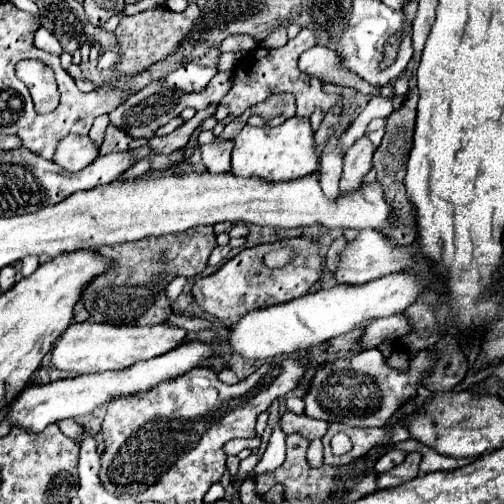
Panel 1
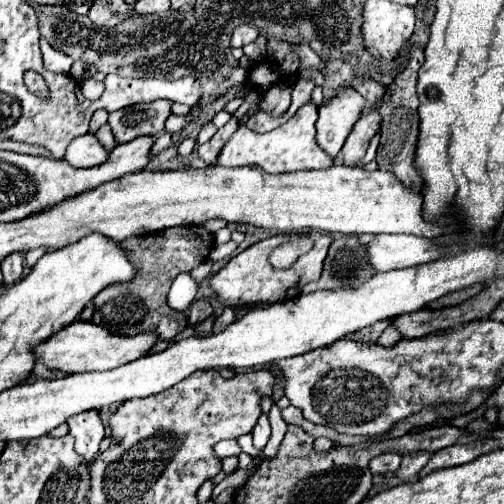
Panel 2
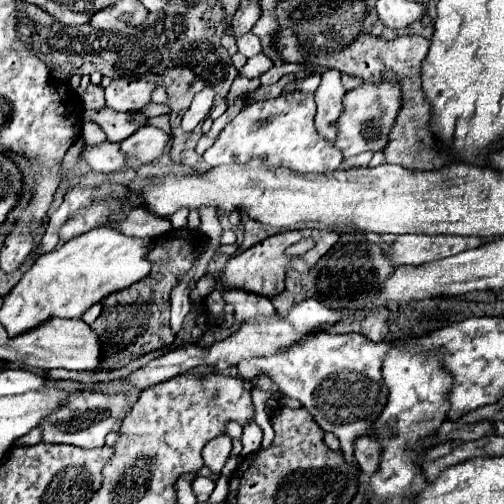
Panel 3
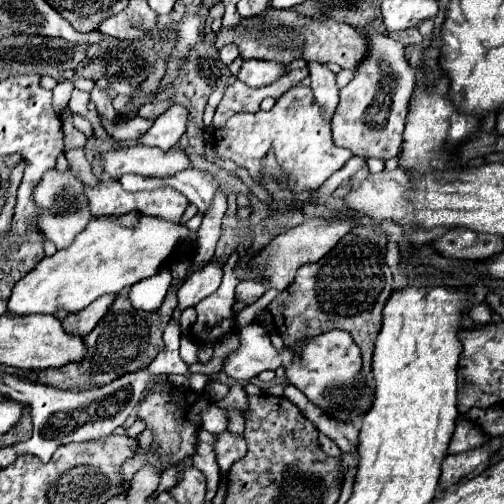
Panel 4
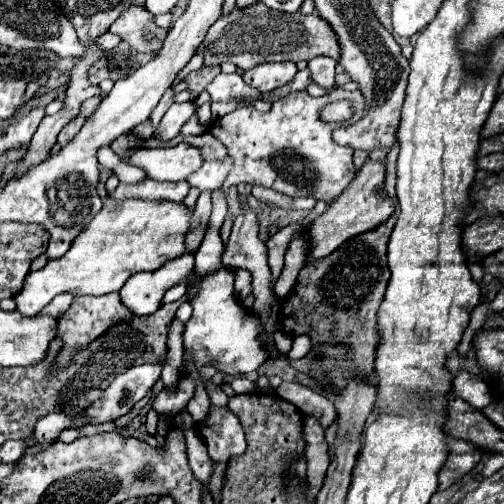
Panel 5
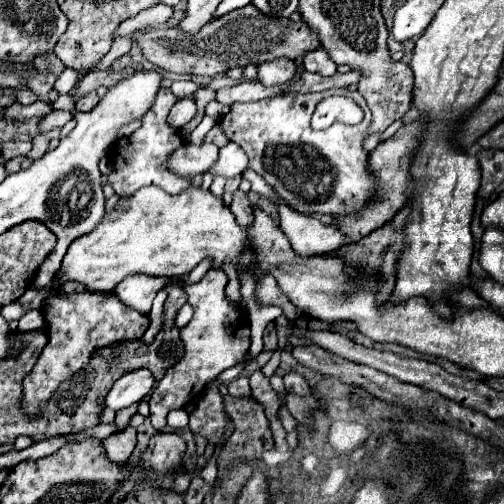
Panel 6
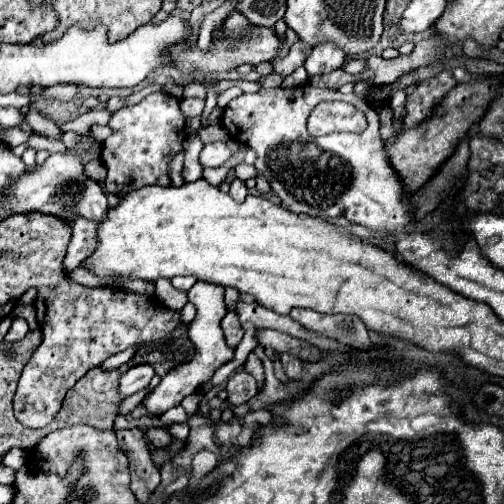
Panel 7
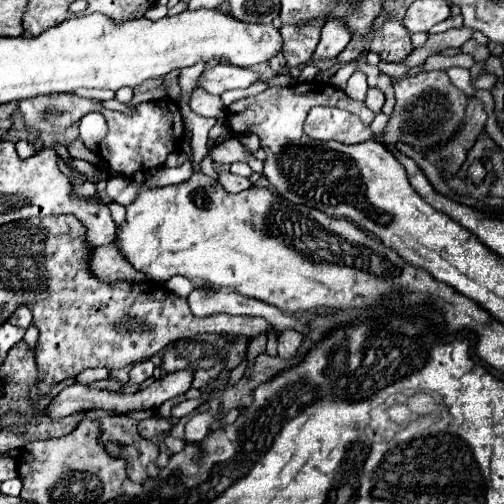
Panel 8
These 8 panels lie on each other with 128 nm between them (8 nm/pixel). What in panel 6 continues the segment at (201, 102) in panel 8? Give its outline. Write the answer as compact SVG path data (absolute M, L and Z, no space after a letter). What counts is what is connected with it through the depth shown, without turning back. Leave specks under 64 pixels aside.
M182 98L182 100L178 100L178 102L172 106L172 110L170 110L170 114L168 114L168 124L178 130L178 128L182 128L184 124L188 124L194 116L196 116L196 104L194 104L194 100Z

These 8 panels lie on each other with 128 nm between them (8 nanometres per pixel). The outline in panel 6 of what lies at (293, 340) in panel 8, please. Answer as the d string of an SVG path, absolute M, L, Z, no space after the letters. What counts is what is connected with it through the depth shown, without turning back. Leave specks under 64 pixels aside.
M290 372L284 376L284 388L286 392L292 392L292 394L298 394L298 396L308 396L312 394L312 388L308 386L308 382L304 380L304 376L296 374L296 372Z

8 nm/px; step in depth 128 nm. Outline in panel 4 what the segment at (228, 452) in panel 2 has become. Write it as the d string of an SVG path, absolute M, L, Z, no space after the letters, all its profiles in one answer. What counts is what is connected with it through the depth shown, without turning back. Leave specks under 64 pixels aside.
M200 430L200 436L198 436L198 446L196 446L196 454L192 456L192 462L194 466L204 472L206 480L208 480L208 492L206 492L206 502L210 502L216 494L216 488L218 488L218 482L220 482L220 468L218 468L218 462L216 462L216 452L214 452L214 442L216 442L216 436L206 432L206 430Z

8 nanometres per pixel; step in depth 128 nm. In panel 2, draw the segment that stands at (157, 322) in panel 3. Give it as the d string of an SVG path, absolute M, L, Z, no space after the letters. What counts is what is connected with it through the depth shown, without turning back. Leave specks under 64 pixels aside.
M202 226L168 228L160 234L128 238L120 246L128 252L130 262L136 266L136 276L130 282L110 284L94 296L92 322L108 328L108 332L124 336L134 336L144 330L156 330L160 334L160 340L172 340L180 330L186 328L186 324L184 320L180 324L176 318L176 310L166 304L170 284L180 272L190 272L208 258L208 250L214 246L214 236Z

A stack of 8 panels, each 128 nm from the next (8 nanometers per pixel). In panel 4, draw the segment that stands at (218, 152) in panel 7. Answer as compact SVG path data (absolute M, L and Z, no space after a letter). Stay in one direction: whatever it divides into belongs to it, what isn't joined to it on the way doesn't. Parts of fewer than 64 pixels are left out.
M130 146L130 148L110 148L100 154L100 164L114 180L122 174L140 174L140 176L174 176L180 170L186 170L190 160L182 150L162 152L148 146Z

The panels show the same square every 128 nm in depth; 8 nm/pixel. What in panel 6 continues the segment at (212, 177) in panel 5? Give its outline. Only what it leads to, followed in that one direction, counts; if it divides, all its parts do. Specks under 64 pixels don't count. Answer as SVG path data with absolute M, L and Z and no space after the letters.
M228 142L224 148L220 148L218 160L212 164L212 168L208 170L212 176L236 176L242 174L248 166L248 156L244 154L244 150L238 144Z

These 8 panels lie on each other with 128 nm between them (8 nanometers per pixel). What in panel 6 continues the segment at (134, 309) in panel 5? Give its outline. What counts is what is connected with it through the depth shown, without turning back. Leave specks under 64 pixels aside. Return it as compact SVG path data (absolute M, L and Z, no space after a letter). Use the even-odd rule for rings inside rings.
M212 268L204 274L200 282L184 286L188 294L188 304L192 304L194 308L194 318L182 330L182 344L184 344L182 360L166 372L166 376L158 382L158 386L150 394L150 420L158 432L166 428L166 416L170 410L188 406L192 398L200 396L206 384L214 380L222 370L248 360L248 346L250 346L248 316L244 308L232 304L226 298L224 294L226 284L228 276L220 268ZM132 274L126 276L118 286L116 286L116 296L128 304L130 308L136 308L140 314L148 314L152 308L154 296L158 294L160 288L180 282L176 278L164 278L164 276L146 276L146 274Z

